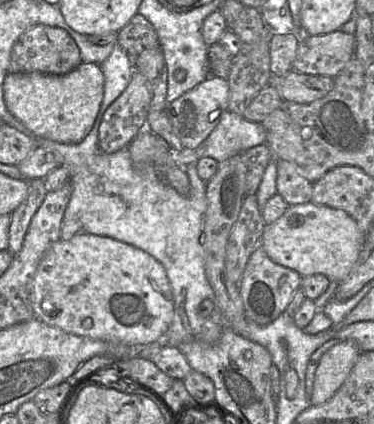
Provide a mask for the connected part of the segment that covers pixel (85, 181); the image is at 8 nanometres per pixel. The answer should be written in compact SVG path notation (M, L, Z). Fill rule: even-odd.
M116 44L100 67L105 79L104 95L88 135L78 143L59 143L33 137L37 147L56 150L61 156L61 166L69 172L72 194L63 222L78 220L82 223L83 232L130 244L153 256L165 268L173 294L173 320L163 339L137 349L137 357L152 360L163 346L178 347L187 342L215 344L227 325L222 321L219 310L216 311L216 297L205 270L203 228L207 182L199 177L195 164L187 165L185 172L190 182L190 192L183 196L164 182L151 164L135 167L128 147L111 154L101 151L98 135L103 115L128 86L133 66L130 56ZM205 299L215 302L213 317L198 314L198 306Z

